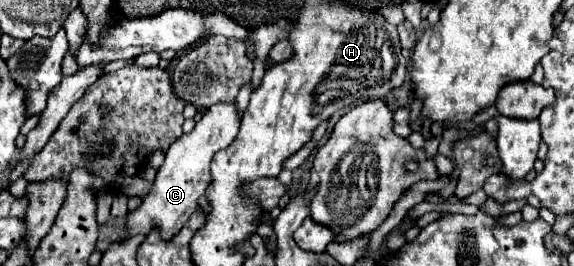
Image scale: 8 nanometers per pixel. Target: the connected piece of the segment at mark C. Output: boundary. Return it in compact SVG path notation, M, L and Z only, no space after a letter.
M236 100L232 102L216 102L210 106L202 118L196 122L196 128L190 134L184 134L176 144L172 144L166 152L164 164L158 168L154 188L148 196L144 196L142 206L128 214L126 228L128 234L148 234L152 226L162 230L164 238L172 238L192 216L192 212L200 206L200 196L210 186L210 162L214 154L226 148L240 128L242 116L238 112Z

